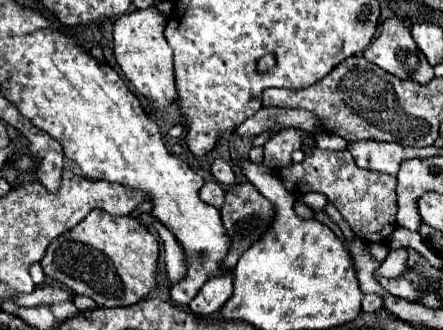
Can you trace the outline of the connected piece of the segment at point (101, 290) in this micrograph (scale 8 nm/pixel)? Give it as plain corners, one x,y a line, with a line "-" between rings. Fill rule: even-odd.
92,210
76,228
50,244
40,264
48,278
70,288
74,294
92,298
98,306
132,306
158,286
158,240
132,216
110,216
102,210

